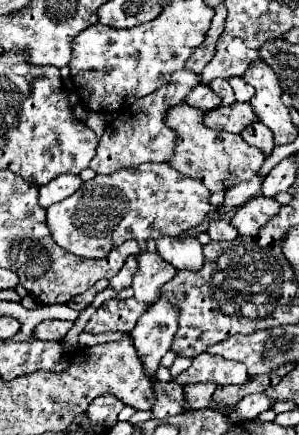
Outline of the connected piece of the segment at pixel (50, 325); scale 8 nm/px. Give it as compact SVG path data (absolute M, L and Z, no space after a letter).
M51 319L51 321L43 321L35 327L35 335L37 339L53 339L53 341L61 341L65 337L65 333L71 329L73 321L59 321L59 319Z

